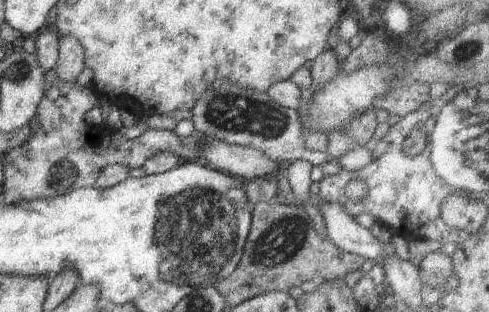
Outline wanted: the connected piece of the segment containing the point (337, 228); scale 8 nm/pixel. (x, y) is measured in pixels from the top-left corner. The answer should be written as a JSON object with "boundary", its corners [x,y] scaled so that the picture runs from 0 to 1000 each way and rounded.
{"boundary":[[[658,641],[654,683],[673,772],[695,804],[736,817],[748,837],[759,830],[767,843],[793,817],[812,817],[802,763],[793,779],[773,779],[773,766],[761,760],[755,734],[744,731],[742,715],[732,721],[722,696],[712,696],[703,663],[695,663],[691,651]]]}

